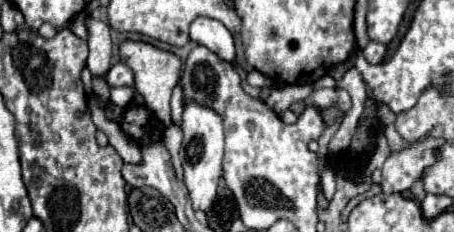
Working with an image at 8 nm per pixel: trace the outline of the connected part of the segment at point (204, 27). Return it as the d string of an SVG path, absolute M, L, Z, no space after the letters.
M199 17L191 23L191 41L207 47L219 59L227 63L235 63L235 43L231 31L221 21Z

